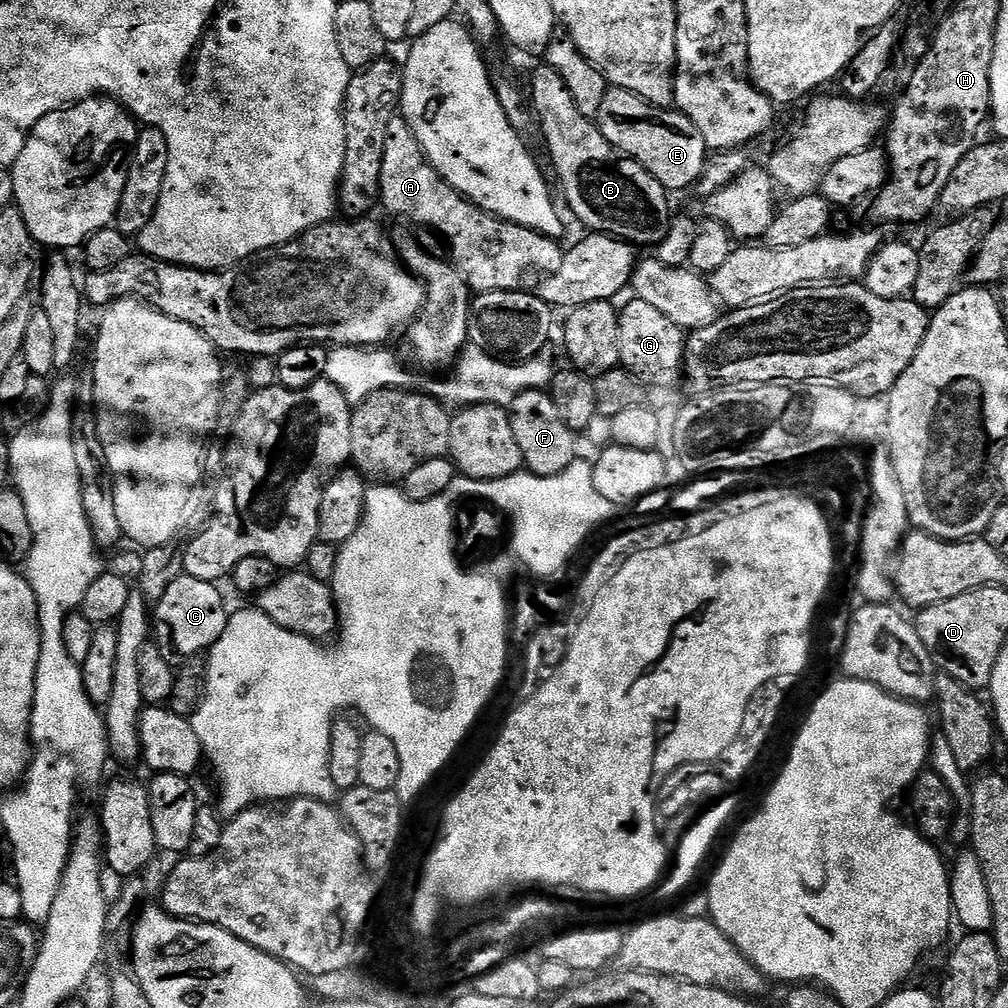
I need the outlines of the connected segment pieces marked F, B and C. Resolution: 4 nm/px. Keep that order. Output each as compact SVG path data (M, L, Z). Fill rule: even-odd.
M535 388L518 394L510 406L508 417L510 426L514 426L514 438L522 450L527 471L536 476L557 476L577 460L577 433L572 432L566 422L562 422L562 414L558 414L558 406L554 406L551 391Z
M547 66L533 70L530 107L538 128L544 131L552 164L564 187L564 200L588 227L585 229L615 236L633 246L661 244L674 215L668 205L669 193L637 160L606 142L595 123L574 106L574 97L558 70Z
M179 576L170 582L166 594L154 604L154 640L162 654L173 662L188 662L201 652L207 653L222 638L228 625L230 608L224 605L224 596L210 580Z

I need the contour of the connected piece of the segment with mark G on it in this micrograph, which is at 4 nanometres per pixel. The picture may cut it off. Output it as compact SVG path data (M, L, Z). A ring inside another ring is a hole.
M635 298L620 313L620 363L641 380L656 388L672 388L681 383L684 371L685 329L680 328L662 310L654 310L650 302L642 302Z

